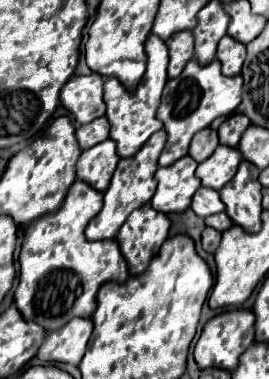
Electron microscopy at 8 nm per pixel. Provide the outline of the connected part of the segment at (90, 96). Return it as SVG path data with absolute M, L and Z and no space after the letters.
M91 73L87 77L73 75L61 89L61 103L73 113L75 121L81 125L103 117L103 77L97 73Z

